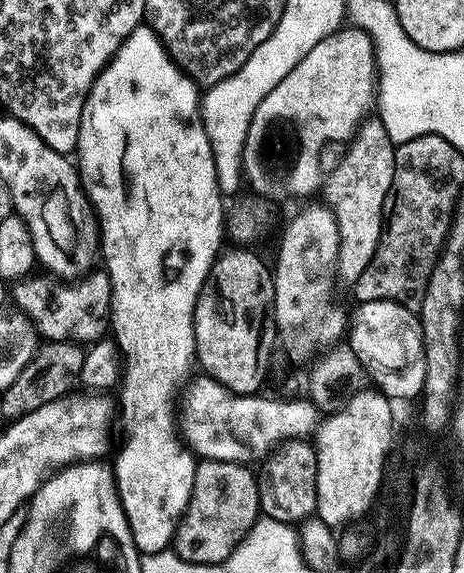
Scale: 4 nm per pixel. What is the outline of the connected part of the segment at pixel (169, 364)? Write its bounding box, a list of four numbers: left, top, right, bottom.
[77,24,225,555]

